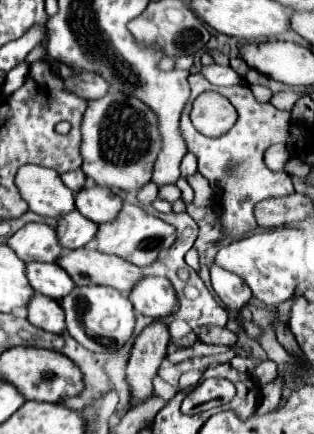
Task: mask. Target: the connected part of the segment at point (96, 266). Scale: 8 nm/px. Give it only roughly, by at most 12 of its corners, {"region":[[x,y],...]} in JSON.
{"region":[[96,248],[64,252],[58,264],[78,286],[128,294],[140,266]]}

